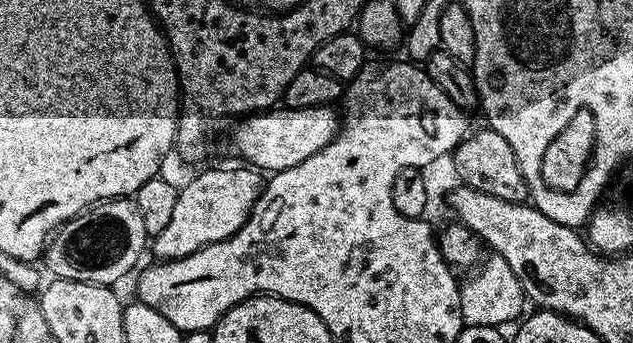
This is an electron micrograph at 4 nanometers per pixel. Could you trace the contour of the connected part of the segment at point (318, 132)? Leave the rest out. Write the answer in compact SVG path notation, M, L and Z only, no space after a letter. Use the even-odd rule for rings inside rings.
M330 106L321 108L296 108L293 110L267 110L259 112L252 116L239 119L238 124L234 128L234 148L243 156L247 165L253 166L255 169L261 170L266 174L275 172L283 172L292 166L300 166L300 162L304 162L304 158L312 158L312 154L316 154L320 150L324 150L324 146L328 146L333 142L334 137L338 135L340 127L340 116L334 113L335 109Z

